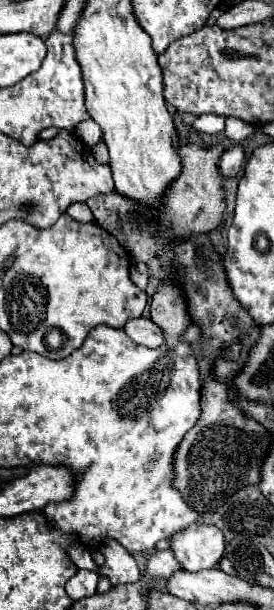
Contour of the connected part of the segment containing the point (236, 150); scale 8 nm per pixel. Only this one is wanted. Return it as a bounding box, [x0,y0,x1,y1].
[220,145,244,179]

